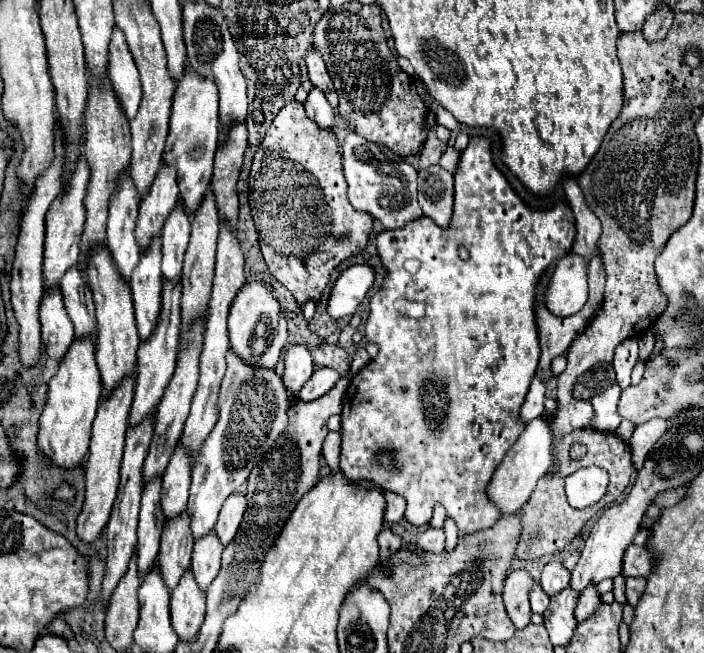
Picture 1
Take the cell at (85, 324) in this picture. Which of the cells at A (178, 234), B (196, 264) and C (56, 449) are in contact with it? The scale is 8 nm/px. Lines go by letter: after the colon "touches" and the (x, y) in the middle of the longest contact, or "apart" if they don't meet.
A: apart
B: apart
C: touches (85, 337)

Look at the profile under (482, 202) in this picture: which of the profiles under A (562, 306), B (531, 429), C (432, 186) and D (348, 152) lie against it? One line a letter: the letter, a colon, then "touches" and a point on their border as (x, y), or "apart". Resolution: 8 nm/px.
A: touches (563, 256)
B: touches (495, 470)
C: touches (452, 209)
D: touches (404, 225)

